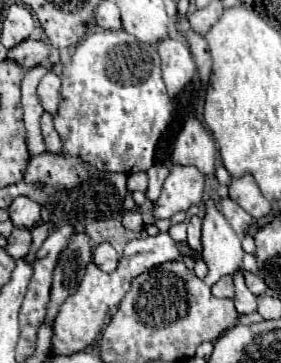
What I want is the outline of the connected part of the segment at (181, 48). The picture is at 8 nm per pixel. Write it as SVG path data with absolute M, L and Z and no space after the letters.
M166 38L158 44L158 54L162 58L162 78L170 96L176 96L194 76L196 64L186 42L176 38Z

